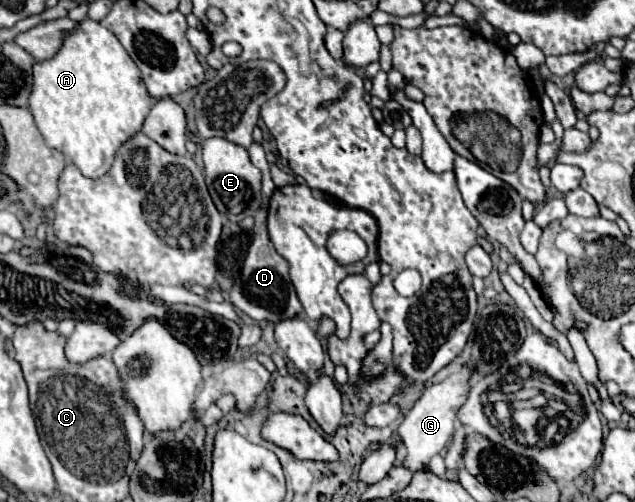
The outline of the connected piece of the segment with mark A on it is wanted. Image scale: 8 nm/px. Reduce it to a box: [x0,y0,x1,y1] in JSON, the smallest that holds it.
[29,18,153,178]

